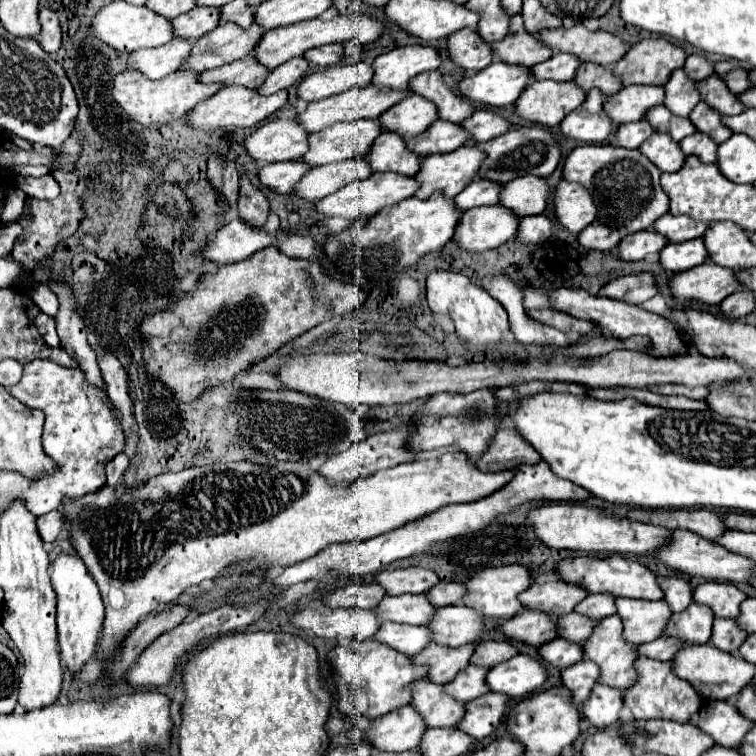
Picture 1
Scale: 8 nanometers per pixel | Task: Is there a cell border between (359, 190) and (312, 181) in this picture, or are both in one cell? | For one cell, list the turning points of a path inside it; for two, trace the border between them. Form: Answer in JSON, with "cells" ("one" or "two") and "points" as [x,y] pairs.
{"cells":"two","points":[[317,200],[331,195],[334,191],[338,191],[338,189],[349,185],[351,182],[366,180],[375,172]]}

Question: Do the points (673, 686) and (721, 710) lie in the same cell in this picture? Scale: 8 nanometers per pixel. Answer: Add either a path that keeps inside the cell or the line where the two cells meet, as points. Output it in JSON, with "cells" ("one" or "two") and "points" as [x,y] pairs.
{"cells":"two","points":[[694,721],[695,716],[697,716],[697,714],[700,712],[700,709],[702,708],[703,702],[705,702],[705,700]]}

